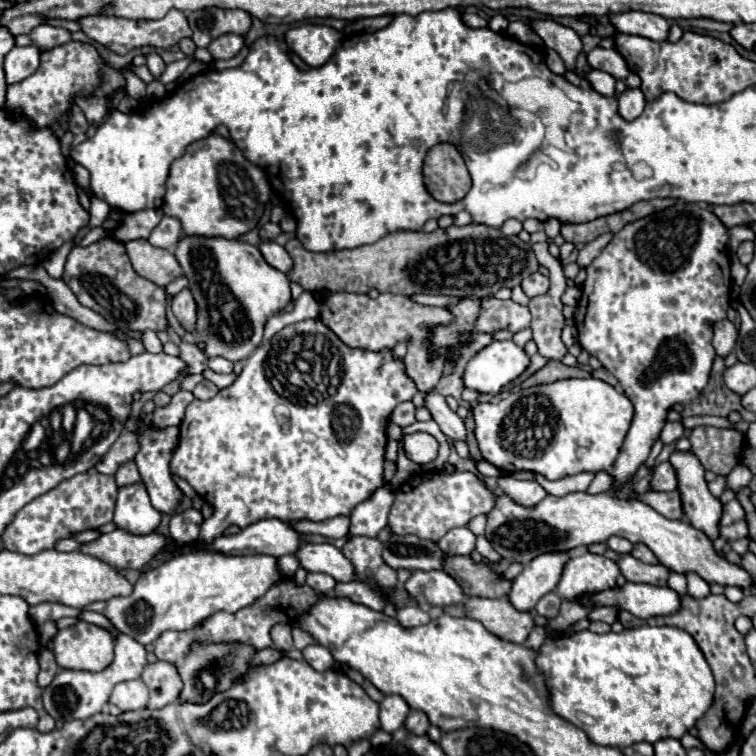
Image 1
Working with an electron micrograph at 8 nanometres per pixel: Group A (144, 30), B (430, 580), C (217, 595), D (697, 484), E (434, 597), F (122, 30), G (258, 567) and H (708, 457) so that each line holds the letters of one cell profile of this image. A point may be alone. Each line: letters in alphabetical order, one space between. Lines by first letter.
A F
B E
C G
D
H

